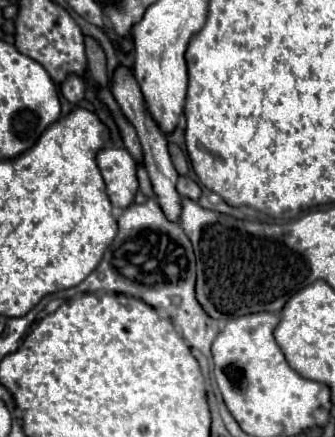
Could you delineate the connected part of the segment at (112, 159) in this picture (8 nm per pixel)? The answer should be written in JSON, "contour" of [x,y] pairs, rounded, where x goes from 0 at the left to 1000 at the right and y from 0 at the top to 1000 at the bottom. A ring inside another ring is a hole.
{"contour":[[[307,339],[290,357],[290,375],[319,421],[319,444],[337,471],[379,476],[397,467],[415,435],[409,375],[367,339]]]}

